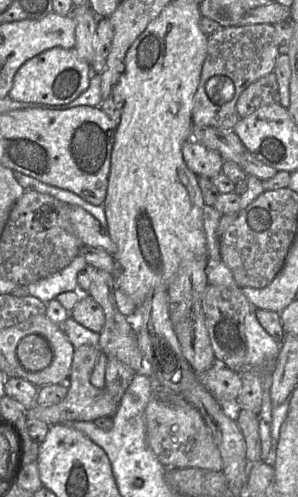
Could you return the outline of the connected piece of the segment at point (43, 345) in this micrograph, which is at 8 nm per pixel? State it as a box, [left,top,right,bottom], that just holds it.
[16,334,53,372]

